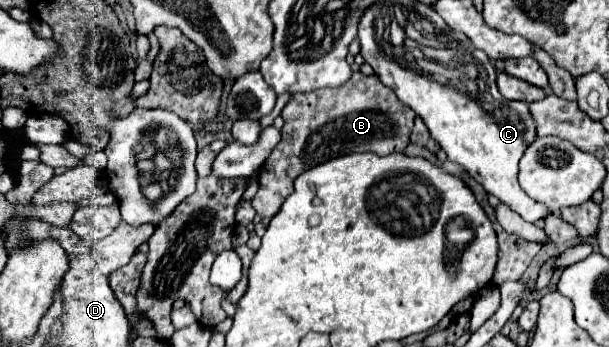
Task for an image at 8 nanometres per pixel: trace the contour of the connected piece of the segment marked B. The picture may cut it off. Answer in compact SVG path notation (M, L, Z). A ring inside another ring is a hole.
M355 72L341 88L321 88L313 92L295 94L283 108L283 142L259 172L259 192L253 198L253 208L261 218L273 218L283 200L293 192L293 180L305 170L353 152L375 152L387 156L403 152L409 144L415 112L405 106L391 88L373 76Z

